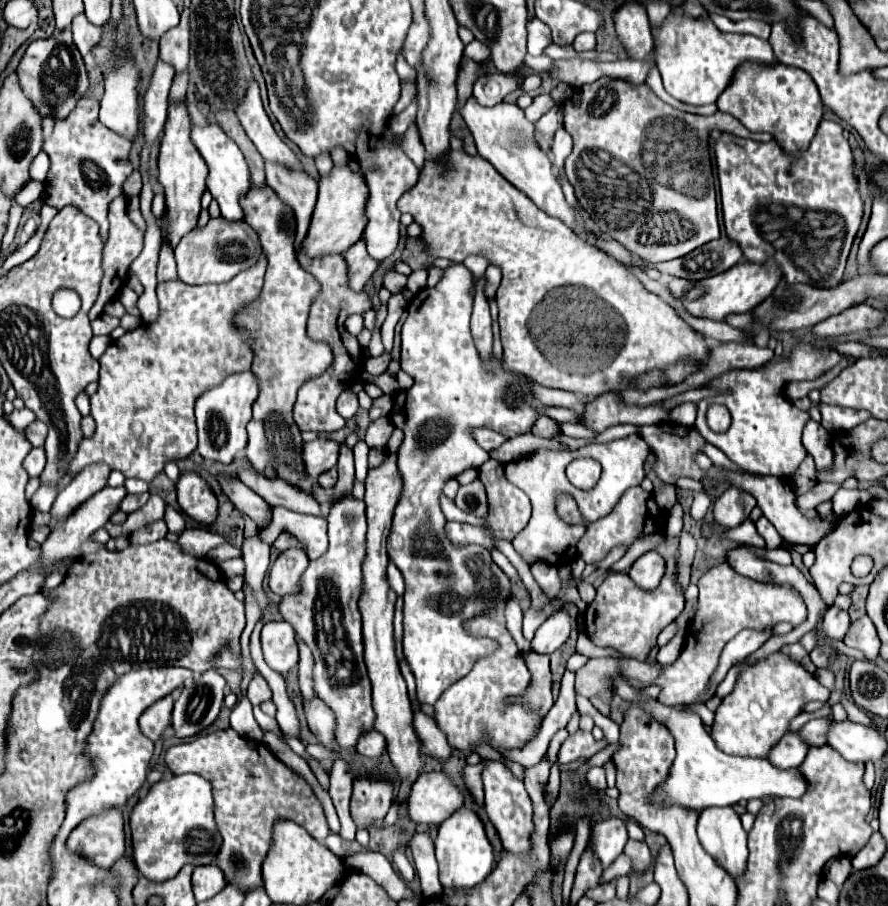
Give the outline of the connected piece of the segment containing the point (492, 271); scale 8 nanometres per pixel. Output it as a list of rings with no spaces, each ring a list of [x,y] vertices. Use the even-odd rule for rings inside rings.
[[[489,265],[485,275],[487,275],[485,295],[487,295],[487,299],[491,299],[495,295],[495,291],[497,291],[497,287],[499,287],[499,283],[501,283],[501,269],[497,265]]]

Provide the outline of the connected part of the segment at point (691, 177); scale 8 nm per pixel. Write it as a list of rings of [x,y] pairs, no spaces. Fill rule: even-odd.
[[[601,77],[591,85],[583,85],[581,107],[575,109],[571,101],[565,101],[565,129],[573,137],[573,153],[565,161],[565,171],[569,183],[575,187],[579,205],[597,223],[603,235],[613,237],[625,245],[631,253],[639,255],[649,263],[671,261],[691,253],[693,249],[719,239],[717,223],[717,203],[713,171],[709,161],[709,129],[733,131],[737,137],[747,137],[755,141],[771,141],[769,133],[751,133],[735,117],[727,113],[715,113],[709,117],[689,115],[671,105],[663,103],[645,83],[633,85],[625,79]],[[643,209],[653,209],[653,215],[645,217]],[[659,217],[669,219],[669,227],[659,231]],[[645,231],[645,245],[639,243]]]

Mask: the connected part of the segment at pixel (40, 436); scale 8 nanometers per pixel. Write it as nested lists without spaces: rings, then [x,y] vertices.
[[[33,421],[25,429],[25,437],[33,447],[43,447],[45,437],[47,437],[47,425],[43,425],[43,421]]]

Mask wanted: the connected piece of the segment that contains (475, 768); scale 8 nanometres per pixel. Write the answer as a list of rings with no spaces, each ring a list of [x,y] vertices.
[[[483,763],[477,765],[466,765],[463,769],[465,786],[472,794],[479,806],[484,806],[484,793],[482,793],[482,771]]]

